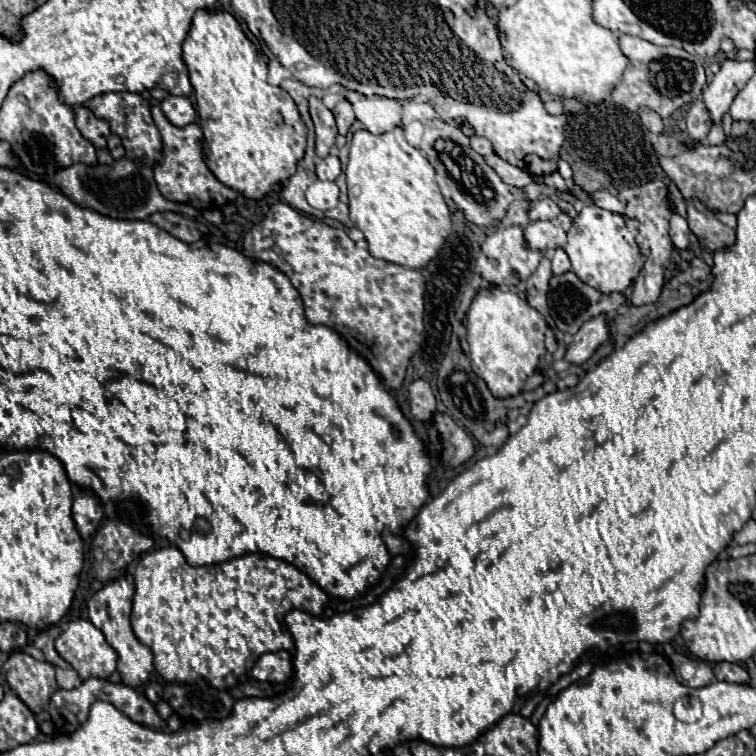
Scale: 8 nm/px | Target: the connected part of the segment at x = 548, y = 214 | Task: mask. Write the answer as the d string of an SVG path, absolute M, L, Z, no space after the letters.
M541 198L535 204L531 204L531 208L529 208L531 220L551 220L551 218L557 218L559 212L561 212L559 204L551 198Z

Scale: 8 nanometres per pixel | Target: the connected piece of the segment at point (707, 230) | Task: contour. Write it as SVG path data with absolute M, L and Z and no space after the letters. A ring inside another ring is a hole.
M689 198L685 202L689 228L709 252L723 250L735 242L735 226L737 226L735 214L721 214L709 210L697 198Z

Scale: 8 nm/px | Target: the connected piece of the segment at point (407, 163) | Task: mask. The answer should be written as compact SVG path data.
M401 128L381 136L357 130L345 176L351 222L365 234L375 258L419 270L441 252L451 232L451 214L435 182L433 166L417 148L407 144Z

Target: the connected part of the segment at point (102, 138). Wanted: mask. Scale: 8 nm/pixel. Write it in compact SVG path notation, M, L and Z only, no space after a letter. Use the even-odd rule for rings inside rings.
M77 106L75 110L75 122L79 132L95 144L95 148L107 146L107 138L109 138L109 124L97 116L93 116L93 112L89 112L87 106Z

